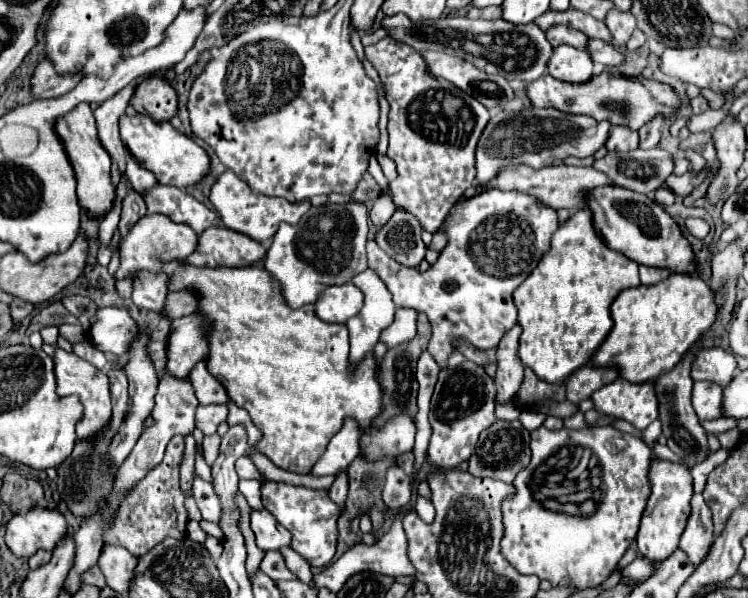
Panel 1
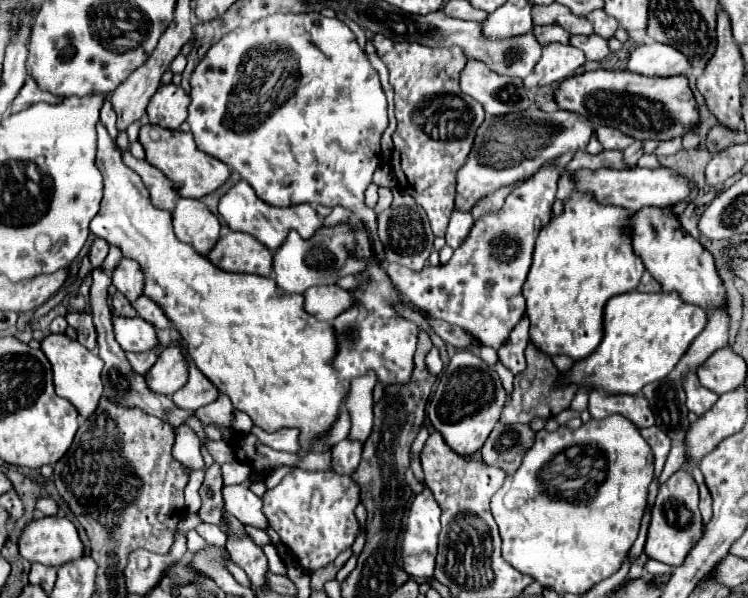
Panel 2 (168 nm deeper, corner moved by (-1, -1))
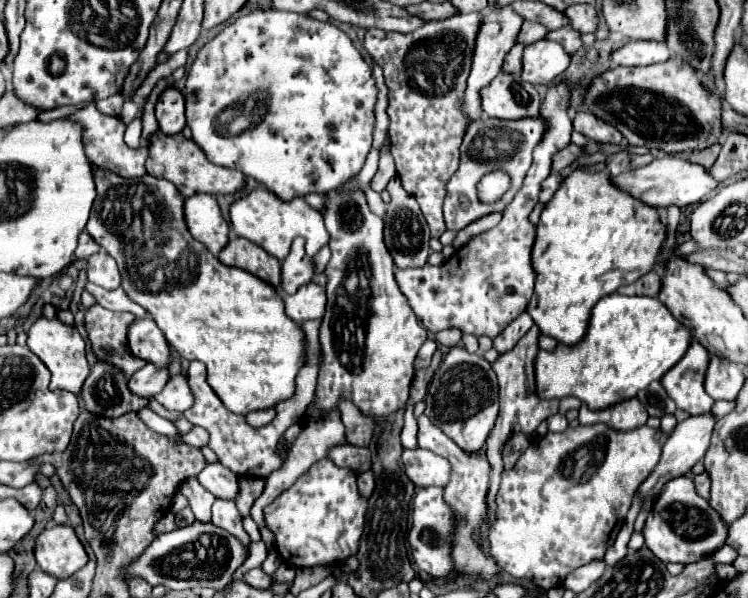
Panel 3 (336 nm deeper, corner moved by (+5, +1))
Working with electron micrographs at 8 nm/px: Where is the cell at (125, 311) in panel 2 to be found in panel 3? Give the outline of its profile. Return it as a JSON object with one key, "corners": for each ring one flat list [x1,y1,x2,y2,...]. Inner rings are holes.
{"corners":[[93,304,85,312,85,328,89,334,91,350,97,360,117,366,129,378,147,362,131,354,127,346,127,330,111,330,111,316,133,316,133,314,111,312,99,304]]}

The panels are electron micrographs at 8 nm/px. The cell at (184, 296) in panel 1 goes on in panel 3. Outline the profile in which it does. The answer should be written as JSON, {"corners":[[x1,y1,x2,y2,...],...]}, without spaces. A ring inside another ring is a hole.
{"corners":[[87,282,85,290,97,300,97,304,101,304,107,310,125,310,125,312,135,314,137,318,145,318,145,310,141,306,137,306,133,300,129,300,121,288,105,290,105,288,95,286,93,282]]}

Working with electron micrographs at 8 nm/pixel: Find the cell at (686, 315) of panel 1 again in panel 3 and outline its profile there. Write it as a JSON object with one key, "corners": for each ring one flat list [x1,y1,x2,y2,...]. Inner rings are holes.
{"corners":[[609,294,593,308,587,334,579,344,557,344,553,352,539,350,535,358,537,396,559,400,575,396,589,410,605,410,659,380,683,358,689,342,689,330,669,314,661,300]]}

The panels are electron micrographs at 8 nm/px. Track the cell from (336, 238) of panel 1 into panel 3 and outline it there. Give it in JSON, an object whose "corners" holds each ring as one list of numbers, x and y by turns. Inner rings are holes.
{"corners":[[297,238,291,246,289,256,281,264,281,288,287,294,293,294,293,292,299,290,299,286,307,284,313,276,315,276,313,260,305,258,303,238]]}

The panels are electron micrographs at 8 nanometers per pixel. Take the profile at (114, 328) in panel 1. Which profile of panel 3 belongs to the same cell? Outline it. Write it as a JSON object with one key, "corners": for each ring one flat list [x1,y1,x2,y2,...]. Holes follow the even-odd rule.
{"corners":[[135,320,129,326,129,348,135,356,157,368,169,366,169,344,153,320]]}

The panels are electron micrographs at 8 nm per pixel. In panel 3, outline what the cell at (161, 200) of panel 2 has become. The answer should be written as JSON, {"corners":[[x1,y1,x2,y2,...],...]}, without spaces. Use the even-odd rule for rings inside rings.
{"corners":[[87,104,85,108,77,110,75,114,69,116,69,120,77,122,83,130,83,148,85,154,89,158,89,162,95,168,105,168,113,174,119,174,123,178,139,178,141,174,145,174,145,160,149,158,149,152,145,146,139,148,129,148,123,140,125,134,125,122,119,116,107,116,101,114,95,104]]}

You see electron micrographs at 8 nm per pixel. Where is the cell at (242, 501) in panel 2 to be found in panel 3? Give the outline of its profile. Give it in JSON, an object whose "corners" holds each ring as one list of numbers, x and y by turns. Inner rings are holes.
{"corners":[[207,462,205,468,199,472,197,480,217,498,235,498,239,492,237,476,219,462]]}

